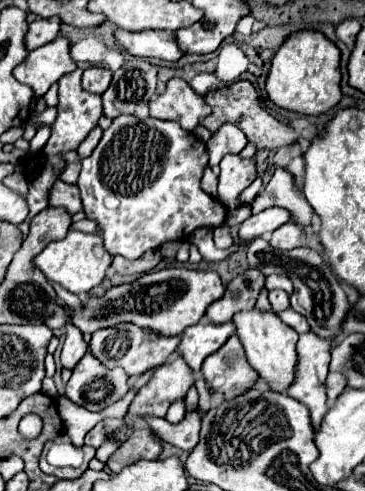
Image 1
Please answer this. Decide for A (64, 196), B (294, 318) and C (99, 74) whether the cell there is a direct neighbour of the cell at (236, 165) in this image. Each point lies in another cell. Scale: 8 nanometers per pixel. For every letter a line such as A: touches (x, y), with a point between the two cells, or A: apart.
A: apart
B: apart
C: apart

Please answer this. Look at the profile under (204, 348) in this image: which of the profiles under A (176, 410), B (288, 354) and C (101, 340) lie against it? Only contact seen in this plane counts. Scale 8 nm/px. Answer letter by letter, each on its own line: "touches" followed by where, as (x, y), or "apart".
A: apart
B: touches (234, 327)
C: touches (179, 343)

